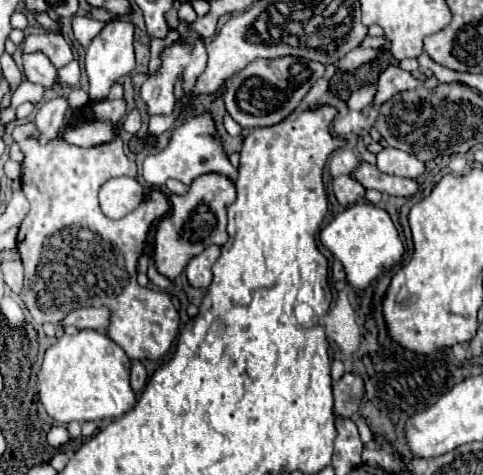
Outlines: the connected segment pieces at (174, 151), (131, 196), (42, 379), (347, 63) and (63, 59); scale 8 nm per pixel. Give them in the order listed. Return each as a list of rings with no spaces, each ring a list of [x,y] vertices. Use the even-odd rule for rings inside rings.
[[[202,113],[198,117],[189,117],[185,120],[184,125],[173,131],[172,137],[168,144],[168,149],[156,153],[156,155],[148,155],[144,165],[142,165],[142,177],[152,185],[152,187],[160,187],[164,185],[168,179],[178,179],[186,185],[192,183],[194,177],[206,173],[206,171],[214,171],[214,173],[224,173],[230,175],[230,179],[236,179],[236,169],[230,165],[228,157],[224,155],[220,141],[216,137],[216,129],[214,129],[214,121],[210,119],[210,115]]]
[[[134,177],[108,179],[100,189],[102,213],[110,219],[120,219],[130,213],[144,197],[144,189]]]
[[[80,329],[74,335],[60,335],[44,353],[38,371],[38,397],[46,413],[60,421],[98,421],[124,415],[134,405],[130,389],[130,359],[106,333]]]
[[[360,47],[358,49],[352,49],[344,59],[340,59],[336,63],[336,67],[338,69],[344,69],[344,71],[350,71],[350,69],[354,69],[354,67],[358,67],[358,65],[374,59],[374,57],[378,57],[378,51],[380,49],[360,49]]]
[[[50,31],[42,35],[28,35],[24,39],[24,53],[30,53],[30,51],[44,51],[56,69],[68,65],[74,59],[70,43],[58,31]]]

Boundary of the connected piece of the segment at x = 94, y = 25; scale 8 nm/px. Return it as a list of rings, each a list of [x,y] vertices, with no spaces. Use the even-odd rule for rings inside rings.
[[[74,17],[74,19],[72,19],[74,35],[76,35],[76,39],[80,41],[80,45],[84,45],[84,47],[100,33],[100,29],[102,29],[104,25],[106,25],[104,21],[94,21],[94,19],[90,19],[90,17]]]

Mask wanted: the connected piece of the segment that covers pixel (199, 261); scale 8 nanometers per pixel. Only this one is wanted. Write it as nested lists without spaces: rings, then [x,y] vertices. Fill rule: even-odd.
[[[210,245],[186,265],[186,275],[194,287],[208,287],[212,283],[212,265],[216,263],[218,255],[220,247]]]

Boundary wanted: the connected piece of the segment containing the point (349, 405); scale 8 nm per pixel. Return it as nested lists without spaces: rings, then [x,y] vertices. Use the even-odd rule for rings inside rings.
[[[344,373],[342,379],[334,383],[334,415],[354,417],[362,401],[362,395],[362,379],[354,373]]]

